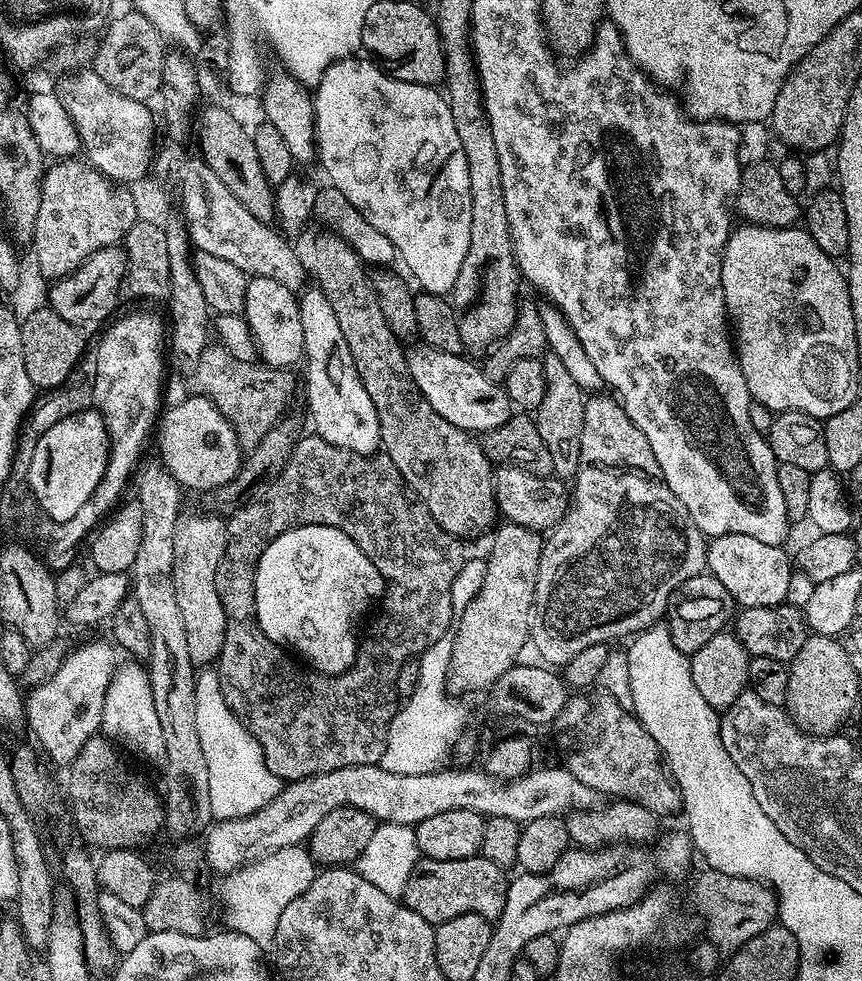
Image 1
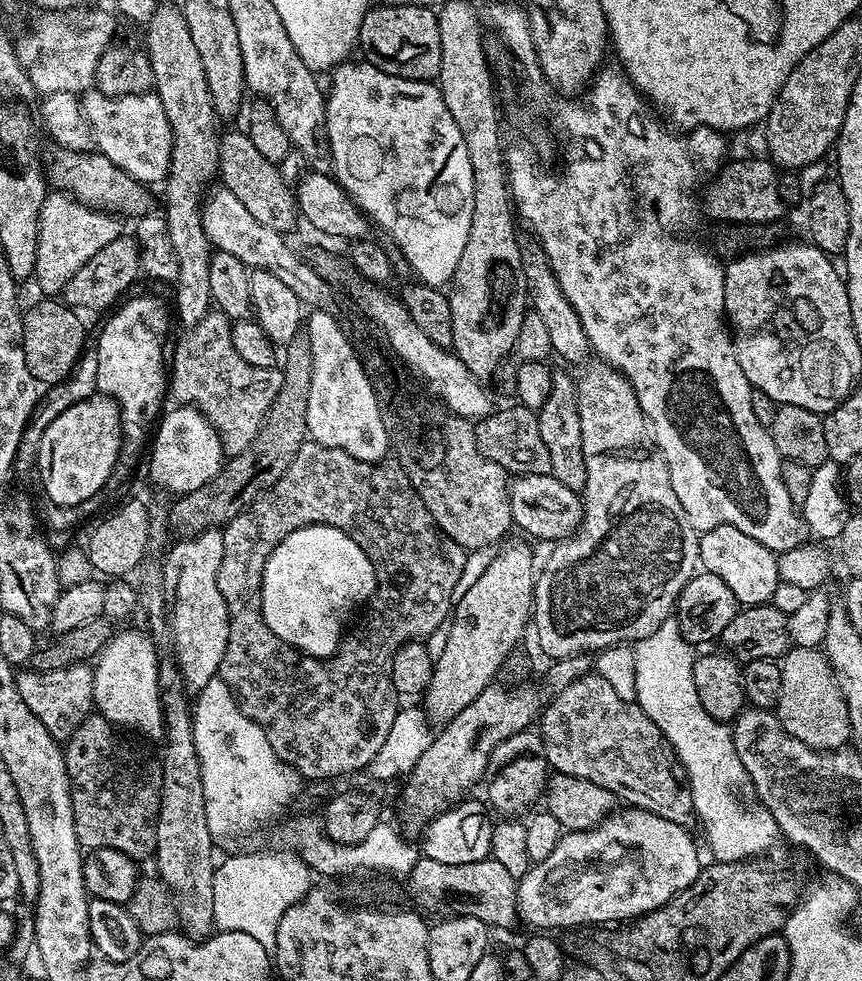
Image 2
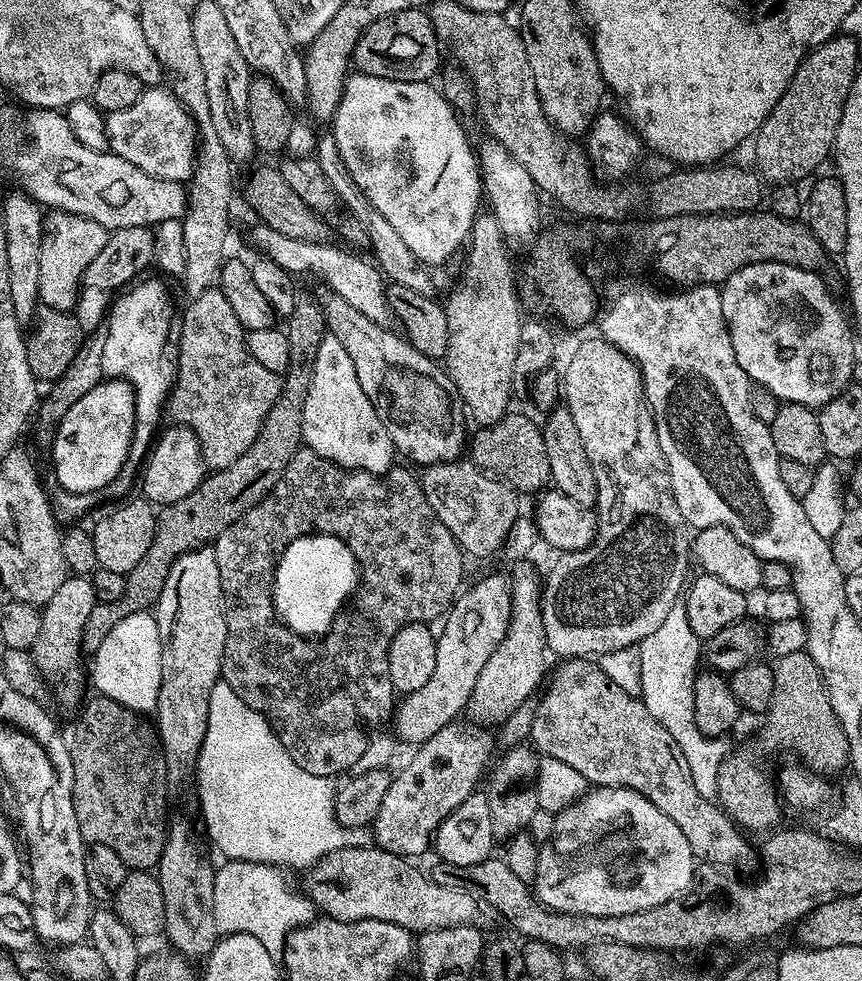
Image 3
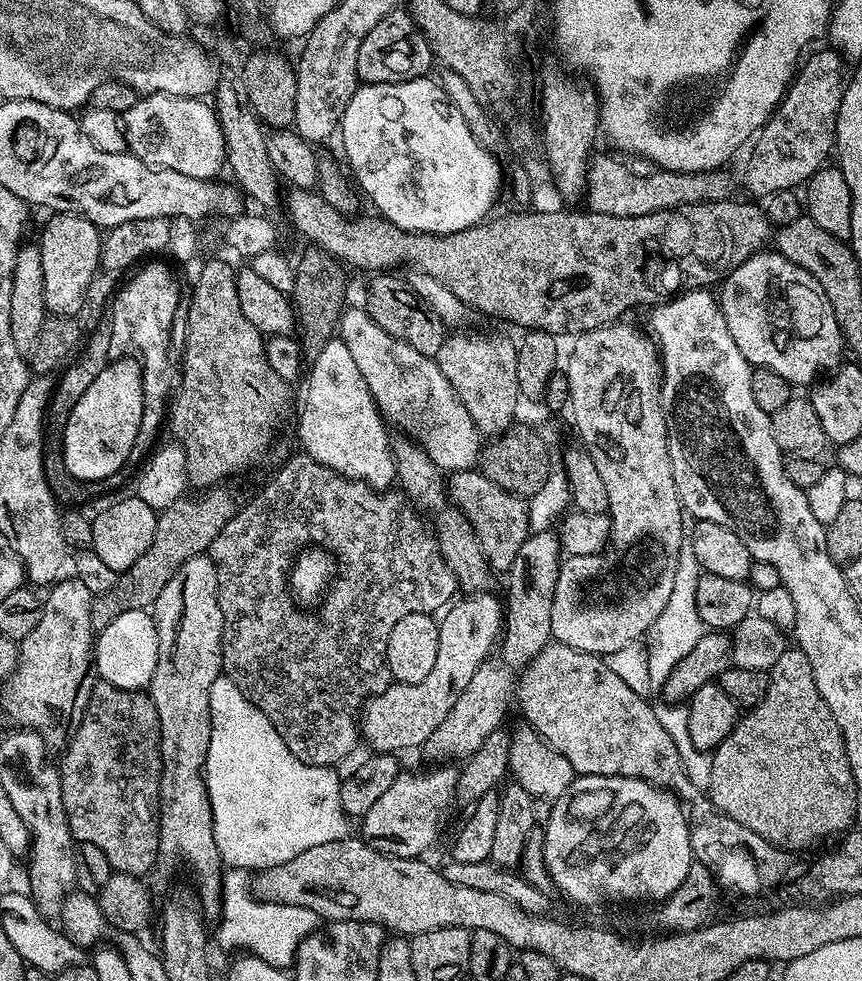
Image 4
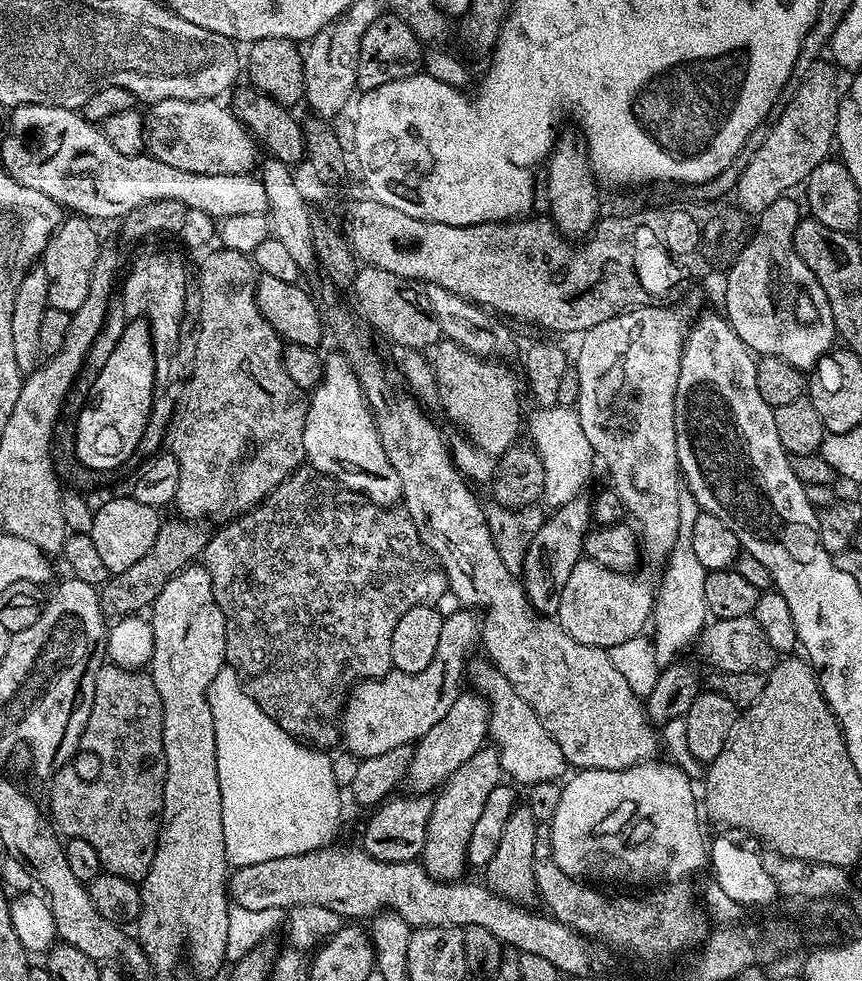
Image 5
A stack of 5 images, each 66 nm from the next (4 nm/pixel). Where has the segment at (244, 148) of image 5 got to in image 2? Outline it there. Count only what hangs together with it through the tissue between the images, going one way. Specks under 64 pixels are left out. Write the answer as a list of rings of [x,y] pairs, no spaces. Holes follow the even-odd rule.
[[[89,90],[83,93],[82,103],[95,151],[145,186],[167,181],[168,167],[172,165],[172,127],[155,91],[137,96],[107,96]]]

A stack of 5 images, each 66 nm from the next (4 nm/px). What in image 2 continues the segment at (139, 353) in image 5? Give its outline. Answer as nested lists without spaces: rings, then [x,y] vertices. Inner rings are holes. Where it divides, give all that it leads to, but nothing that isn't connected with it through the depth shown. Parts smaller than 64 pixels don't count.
[[[103,394],[87,396],[82,402],[62,410],[40,439],[40,449],[36,451],[36,472],[40,476],[40,484],[44,492],[58,508],[73,508],[78,502],[86,502],[86,498],[101,495],[112,478],[117,462],[120,461],[120,440],[123,438],[120,425],[120,408],[115,400]]]

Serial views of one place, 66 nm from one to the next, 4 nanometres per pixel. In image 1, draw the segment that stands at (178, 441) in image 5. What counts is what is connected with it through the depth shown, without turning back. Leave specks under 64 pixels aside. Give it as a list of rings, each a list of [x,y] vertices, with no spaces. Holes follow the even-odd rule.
[[[222,346],[205,347],[204,351],[200,353],[198,362],[195,368],[191,369],[190,376],[192,376],[192,384],[197,393],[202,396],[207,396],[218,406],[218,410],[225,418],[232,423],[233,428],[236,429],[236,436],[239,438],[241,445],[245,449],[251,450],[256,447],[256,443],[266,435],[271,428],[275,428],[277,424],[281,423],[284,411],[288,408],[288,403],[292,400],[292,395],[296,392],[296,380],[291,375],[291,371],[283,368],[269,368],[261,366],[259,363],[253,362],[247,364],[238,358],[234,358]]]

